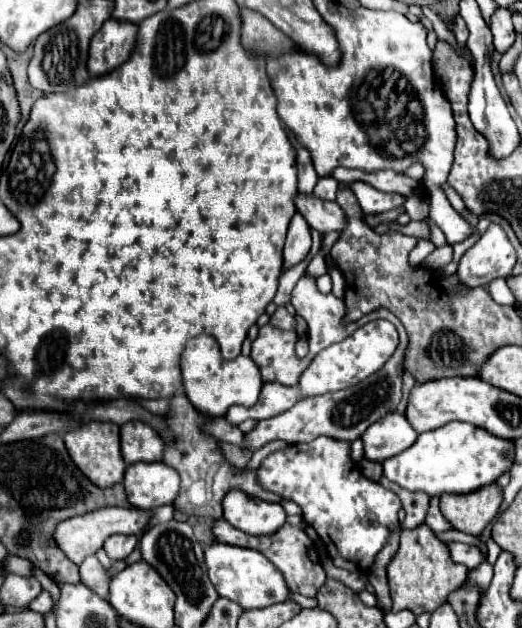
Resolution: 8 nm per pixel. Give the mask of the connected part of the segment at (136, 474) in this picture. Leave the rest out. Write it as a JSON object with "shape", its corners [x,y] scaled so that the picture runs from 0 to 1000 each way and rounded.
{"shape":[[[261,736],[241,745],[238,777],[245,799],[268,812],[330,803],[341,790],[345,761],[310,736]]]}

